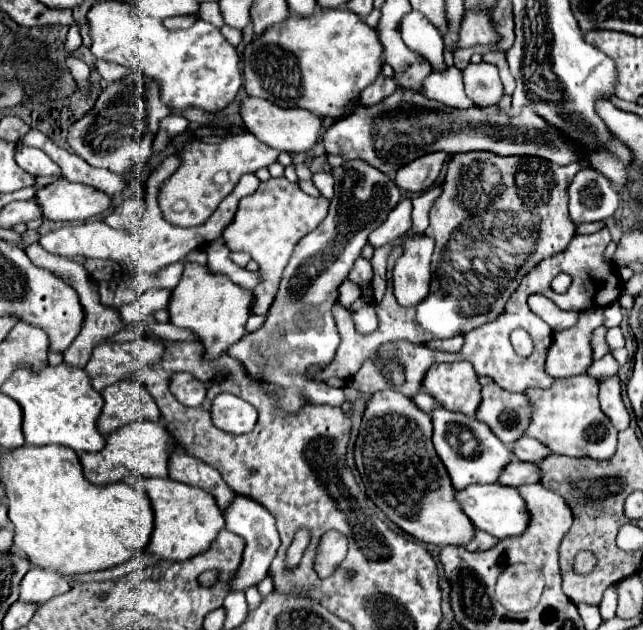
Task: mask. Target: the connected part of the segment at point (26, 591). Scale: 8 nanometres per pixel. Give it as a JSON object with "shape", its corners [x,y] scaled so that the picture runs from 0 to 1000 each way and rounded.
{"shape":[[[47,902],[31,927],[31,952],[44,959],[68,959],[84,946],[103,943],[106,937],[109,927],[90,908]]]}

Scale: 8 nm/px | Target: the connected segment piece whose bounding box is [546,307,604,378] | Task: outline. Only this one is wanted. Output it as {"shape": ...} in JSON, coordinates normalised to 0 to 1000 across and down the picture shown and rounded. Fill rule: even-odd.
{"shape":[[[918,489],[899,498],[896,517],[862,527],[862,540],[849,568],[852,597],[883,600],[911,590],[922,575],[921,527],[938,516],[938,497],[939,489]]]}

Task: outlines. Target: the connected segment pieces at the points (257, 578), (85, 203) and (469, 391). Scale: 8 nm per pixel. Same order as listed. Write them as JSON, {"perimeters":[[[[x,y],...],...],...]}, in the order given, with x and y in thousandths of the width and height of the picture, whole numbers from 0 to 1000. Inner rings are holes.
{"perimeters":[[[[376,787],[364,790],[364,797],[351,810],[348,822],[351,822],[351,838],[379,857],[379,876],[376,876],[373,902],[367,905],[367,911],[361,914],[355,930],[358,930],[358,940],[383,940],[386,933],[401,930],[414,917],[420,892],[429,883],[429,873],[435,867],[435,854],[432,854],[432,841],[429,841],[429,825],[401,797],[389,794],[389,790],[376,790]]],[[[93,283],[62,298],[56,308],[56,321],[65,333],[65,343],[75,349],[128,352],[159,340],[171,327],[171,311],[143,295]]],[[[731,575],[672,578],[656,616],[691,648],[737,660],[747,641],[747,610]]]]}

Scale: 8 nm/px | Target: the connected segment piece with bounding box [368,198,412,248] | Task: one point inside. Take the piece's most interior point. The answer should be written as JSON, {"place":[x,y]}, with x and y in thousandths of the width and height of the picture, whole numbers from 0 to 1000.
{"place":[619,351]}

